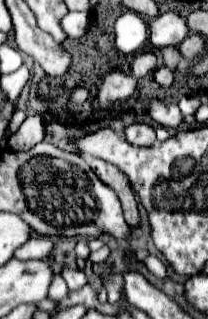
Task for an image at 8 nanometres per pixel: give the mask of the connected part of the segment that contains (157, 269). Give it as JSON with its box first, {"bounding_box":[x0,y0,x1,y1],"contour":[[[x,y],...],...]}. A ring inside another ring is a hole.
{"bounding_box":[143,255,169,279],"contour":[[[149,255],[143,263],[147,265],[147,269],[149,269],[157,279],[169,279],[169,275],[167,275],[167,267],[165,267],[163,261],[157,259],[155,255]]]}

